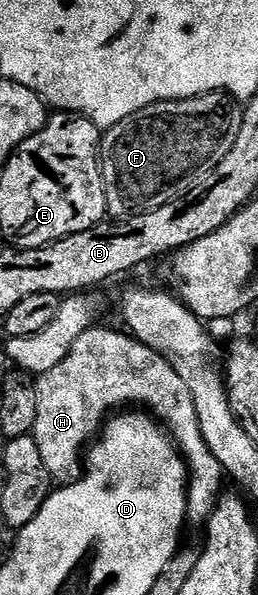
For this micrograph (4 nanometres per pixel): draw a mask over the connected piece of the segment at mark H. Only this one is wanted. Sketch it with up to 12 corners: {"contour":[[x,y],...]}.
{"contour":[[94,328],[36,379],[50,479],[78,473],[111,412],[144,408],[189,468],[188,521],[227,475],[179,372]]}

